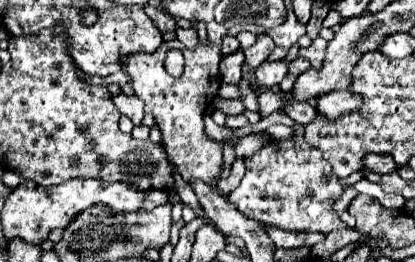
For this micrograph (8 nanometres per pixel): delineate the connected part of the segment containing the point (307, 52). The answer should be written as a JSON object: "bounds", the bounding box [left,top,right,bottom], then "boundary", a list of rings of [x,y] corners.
{"bounds":[300,37,326,69],"boundary":[[[316,37],[316,39],[312,41],[312,45],[310,45],[310,47],[300,49],[300,57],[308,59],[308,61],[312,63],[312,67],[314,67],[314,69],[318,69],[318,67],[322,67],[324,51],[326,51],[326,41],[324,41],[322,37]]]}

